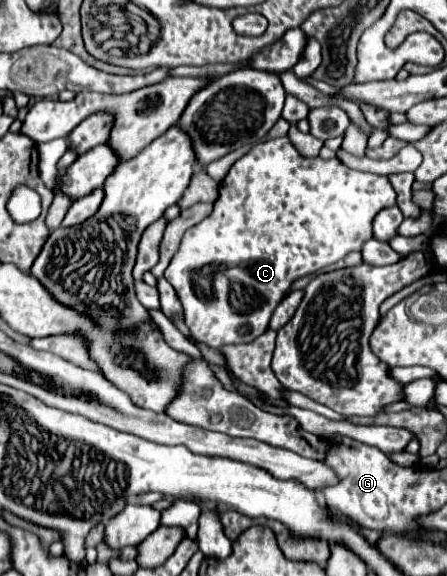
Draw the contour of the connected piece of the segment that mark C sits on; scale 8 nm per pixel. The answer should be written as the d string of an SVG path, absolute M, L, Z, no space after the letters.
M280 137L280 139L272 139L272 141L262 141L256 143L244 157L240 157L228 171L226 179L220 183L220 197L214 203L214 211L200 221L198 225L190 227L180 243L180 249L176 251L176 255L172 257L168 269L164 271L164 277L170 281L170 285L174 287L174 291L178 293L178 299L184 307L184 321L192 333L194 339L198 339L200 343L206 343L214 349L220 349L224 345L236 345L236 343L250 343L256 337L260 337L266 329L268 329L268 321L276 309L276 305L282 301L282 297L288 293L290 283L296 281L298 277L304 277L308 273L316 273L322 267L340 261L346 253L350 251L360 251L364 241L368 241L372 237L372 219L376 217L378 211L396 205L396 193L390 185L390 181L382 175L376 173L364 173L364 171L354 171L350 167L346 167L340 159L322 159L322 157L302 157L294 145L290 143L288 137Z

